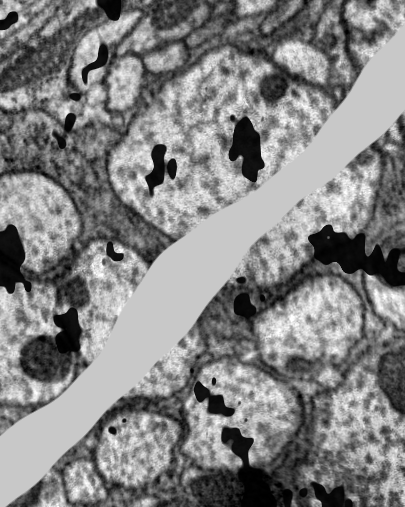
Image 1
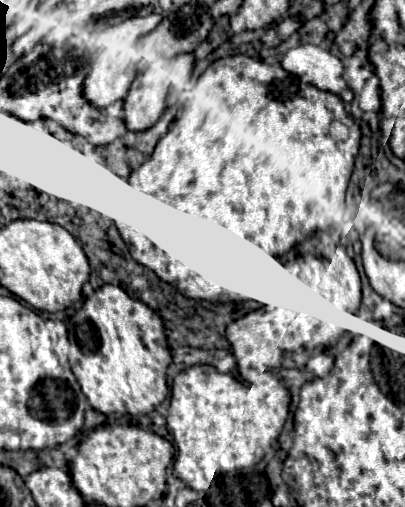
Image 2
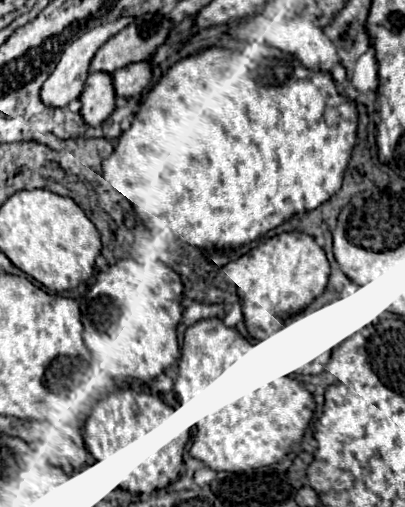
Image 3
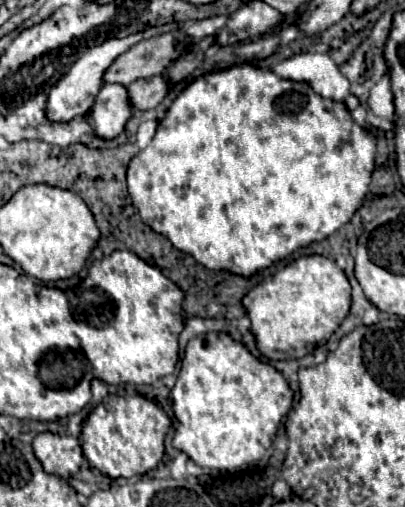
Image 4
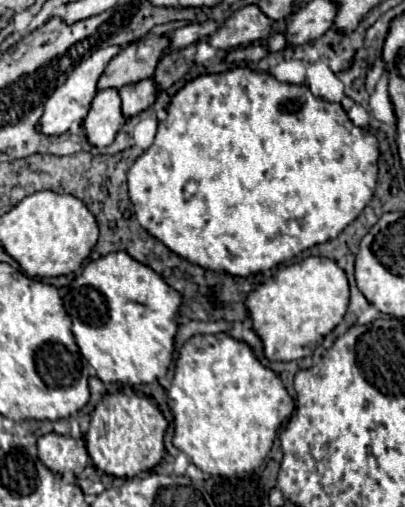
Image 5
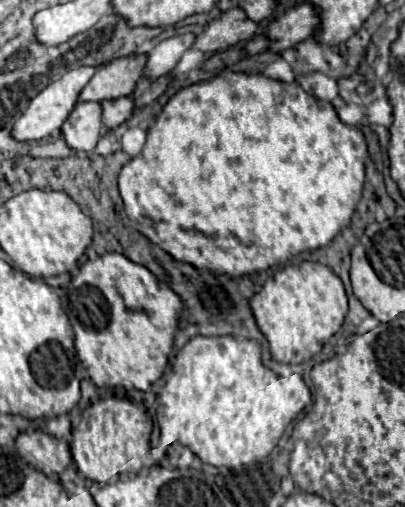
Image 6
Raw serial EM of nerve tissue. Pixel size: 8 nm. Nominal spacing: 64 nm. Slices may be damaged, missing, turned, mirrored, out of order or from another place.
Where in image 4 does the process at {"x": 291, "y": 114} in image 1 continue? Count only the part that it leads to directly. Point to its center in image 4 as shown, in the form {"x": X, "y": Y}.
{"x": 247, "y": 168}

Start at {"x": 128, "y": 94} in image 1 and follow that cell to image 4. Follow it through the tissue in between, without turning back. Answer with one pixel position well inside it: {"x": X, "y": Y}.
{"x": 108, "y": 116}

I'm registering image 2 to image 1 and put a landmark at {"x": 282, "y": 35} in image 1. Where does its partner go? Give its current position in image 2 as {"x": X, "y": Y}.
{"x": 294, "y": 45}

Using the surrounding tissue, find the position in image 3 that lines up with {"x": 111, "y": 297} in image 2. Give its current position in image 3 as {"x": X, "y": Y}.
{"x": 127, "y": 272}

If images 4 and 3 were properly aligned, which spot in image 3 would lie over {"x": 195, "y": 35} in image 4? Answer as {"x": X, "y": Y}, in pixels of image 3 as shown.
{"x": 164, "y": 24}

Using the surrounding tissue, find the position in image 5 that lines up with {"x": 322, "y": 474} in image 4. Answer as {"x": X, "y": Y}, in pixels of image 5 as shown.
{"x": 316, "y": 480}

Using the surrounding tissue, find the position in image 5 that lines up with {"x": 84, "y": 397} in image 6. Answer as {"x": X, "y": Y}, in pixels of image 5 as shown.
{"x": 94, "y": 393}

